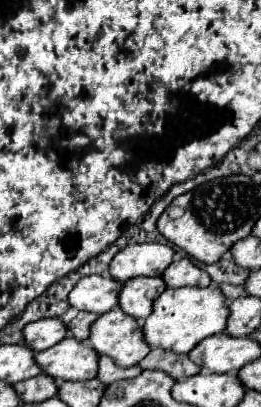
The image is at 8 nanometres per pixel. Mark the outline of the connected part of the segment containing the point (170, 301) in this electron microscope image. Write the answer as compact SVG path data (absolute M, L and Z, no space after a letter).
M218 286L168 288L154 302L154 312L144 322L144 340L150 344L150 348L164 348L178 354L188 354L204 338L224 332L226 320L228 304L224 292Z

